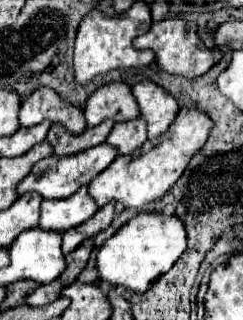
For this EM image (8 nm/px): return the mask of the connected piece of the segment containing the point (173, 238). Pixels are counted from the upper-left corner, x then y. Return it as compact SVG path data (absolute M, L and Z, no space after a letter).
M142 213L130 219L114 237L110 237L96 255L96 271L100 281L122 285L132 293L146 293L148 287L168 273L178 257L186 251L186 231L178 217L162 217L156 213Z

